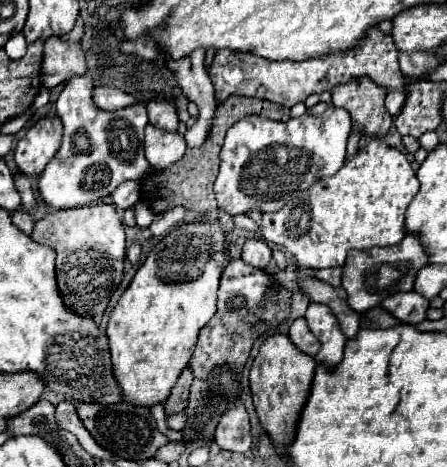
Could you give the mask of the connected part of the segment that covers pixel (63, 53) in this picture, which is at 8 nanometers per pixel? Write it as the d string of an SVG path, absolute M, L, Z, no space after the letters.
M60 37L46 39L42 79L48 89L64 83L70 75L86 73L82 41L64 41Z

